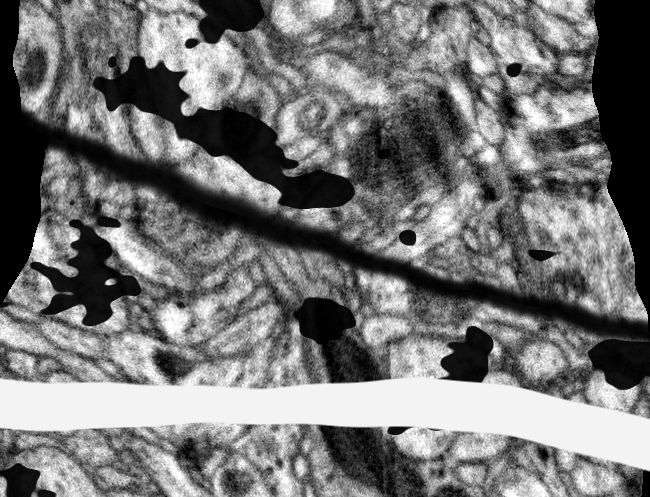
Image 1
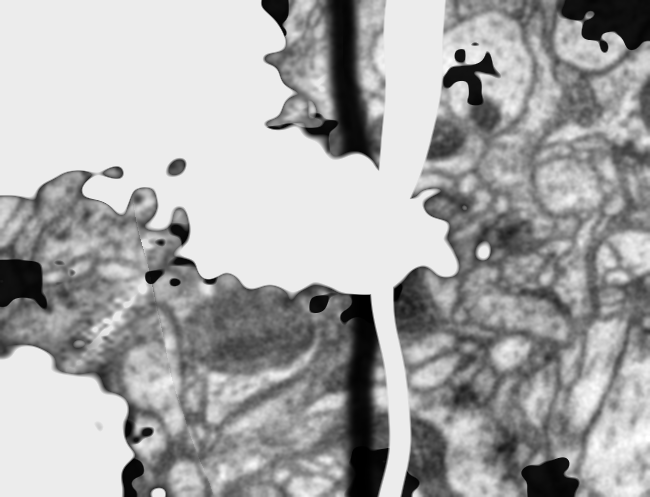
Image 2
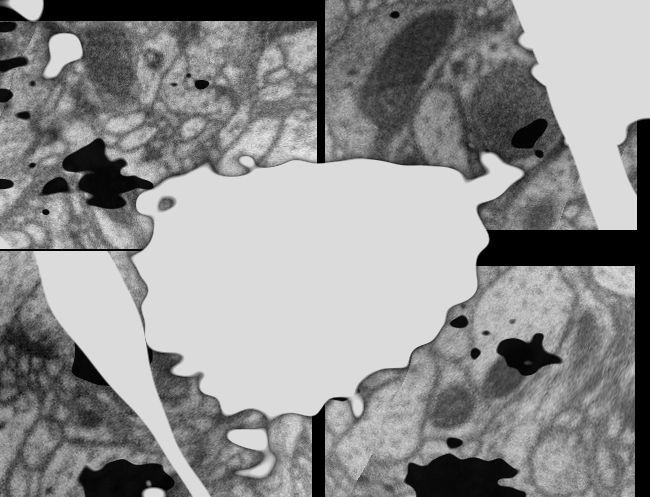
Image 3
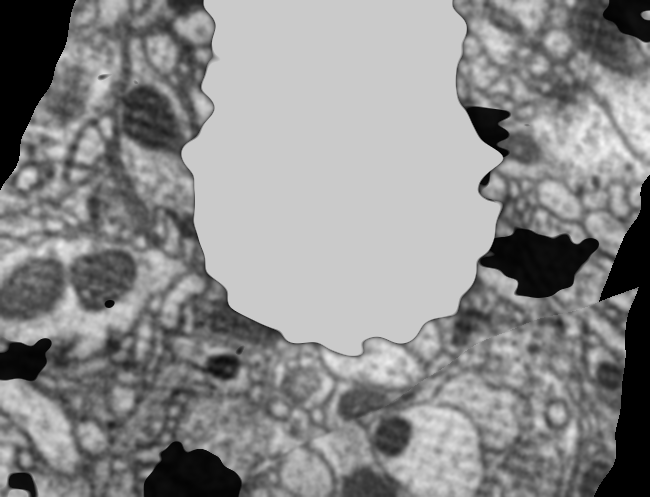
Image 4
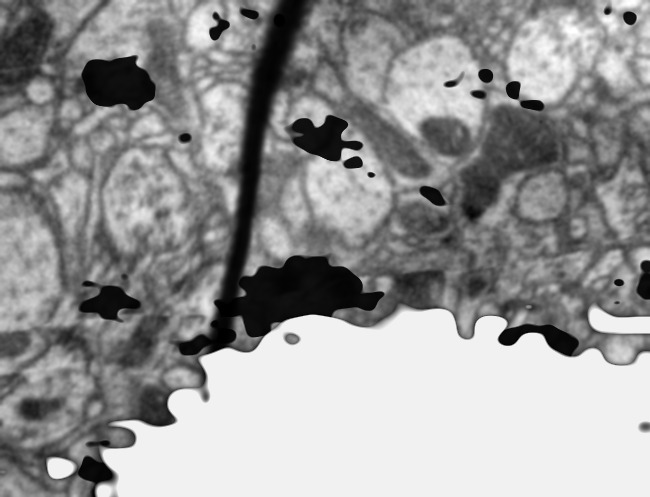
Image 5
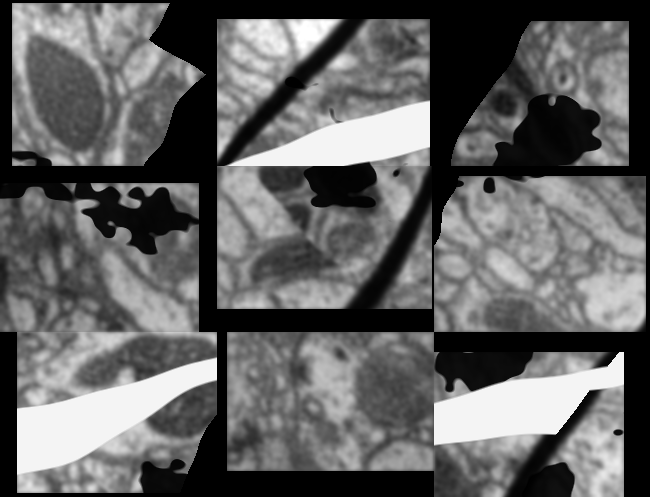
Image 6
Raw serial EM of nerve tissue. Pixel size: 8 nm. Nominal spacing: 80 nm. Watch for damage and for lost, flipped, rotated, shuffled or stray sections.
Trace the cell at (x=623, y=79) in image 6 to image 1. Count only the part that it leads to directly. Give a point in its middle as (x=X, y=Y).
(x=159, y=142)

